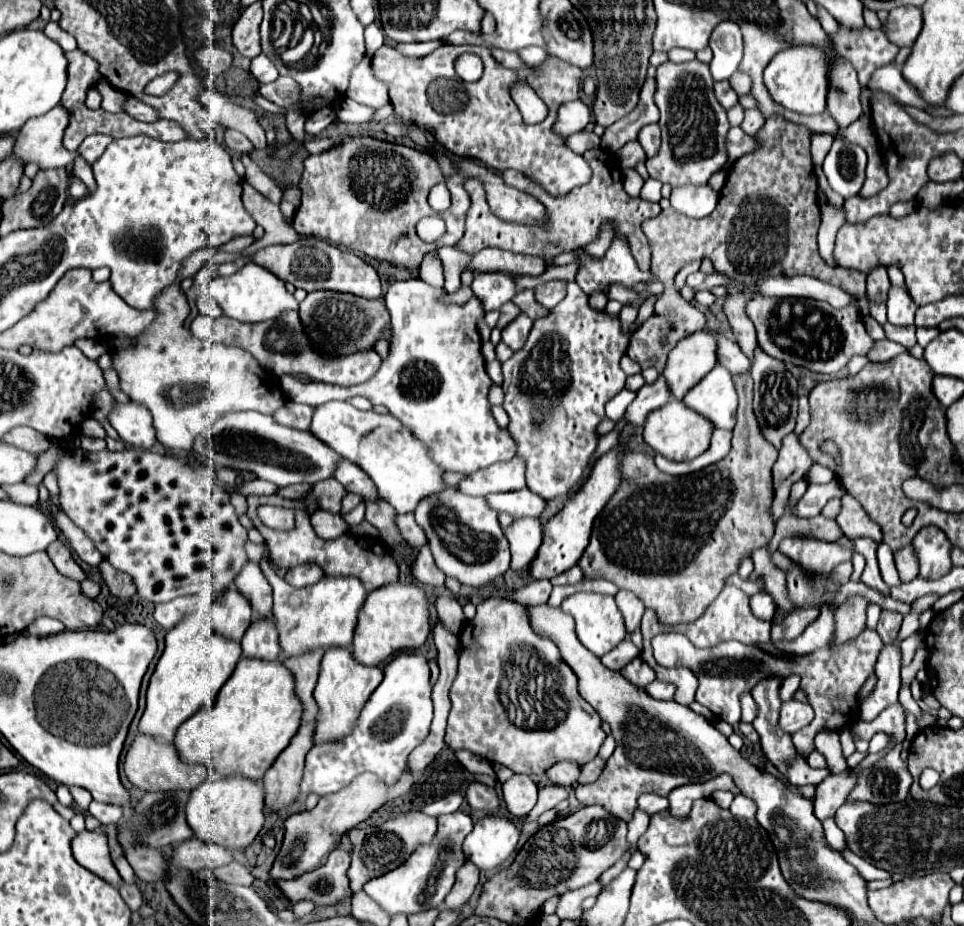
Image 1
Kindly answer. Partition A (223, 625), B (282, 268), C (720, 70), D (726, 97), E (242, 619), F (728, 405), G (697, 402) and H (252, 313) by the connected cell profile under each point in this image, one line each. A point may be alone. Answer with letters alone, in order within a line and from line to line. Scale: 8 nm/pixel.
A E
B
C
D
F G
H

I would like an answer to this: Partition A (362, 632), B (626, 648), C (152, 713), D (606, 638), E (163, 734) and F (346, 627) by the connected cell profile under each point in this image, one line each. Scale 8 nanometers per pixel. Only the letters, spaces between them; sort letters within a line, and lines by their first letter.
A
B
C E
D
F

